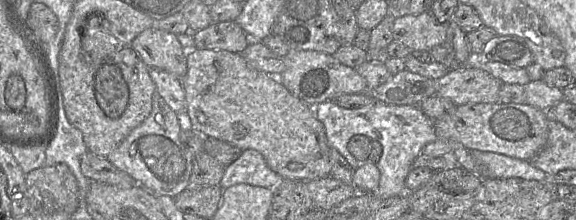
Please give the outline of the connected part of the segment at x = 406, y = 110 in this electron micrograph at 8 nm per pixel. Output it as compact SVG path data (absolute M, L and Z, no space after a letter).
M333 101L319 103L314 107L316 118L323 124L328 145L337 150L355 170L358 162L348 150L348 143L355 135L364 135L378 141L383 147L381 159L377 163L380 181L375 194L380 200L406 195L406 177L412 169L413 161L423 148L437 139L432 120L417 106L392 105L381 101L360 108L344 108Z

